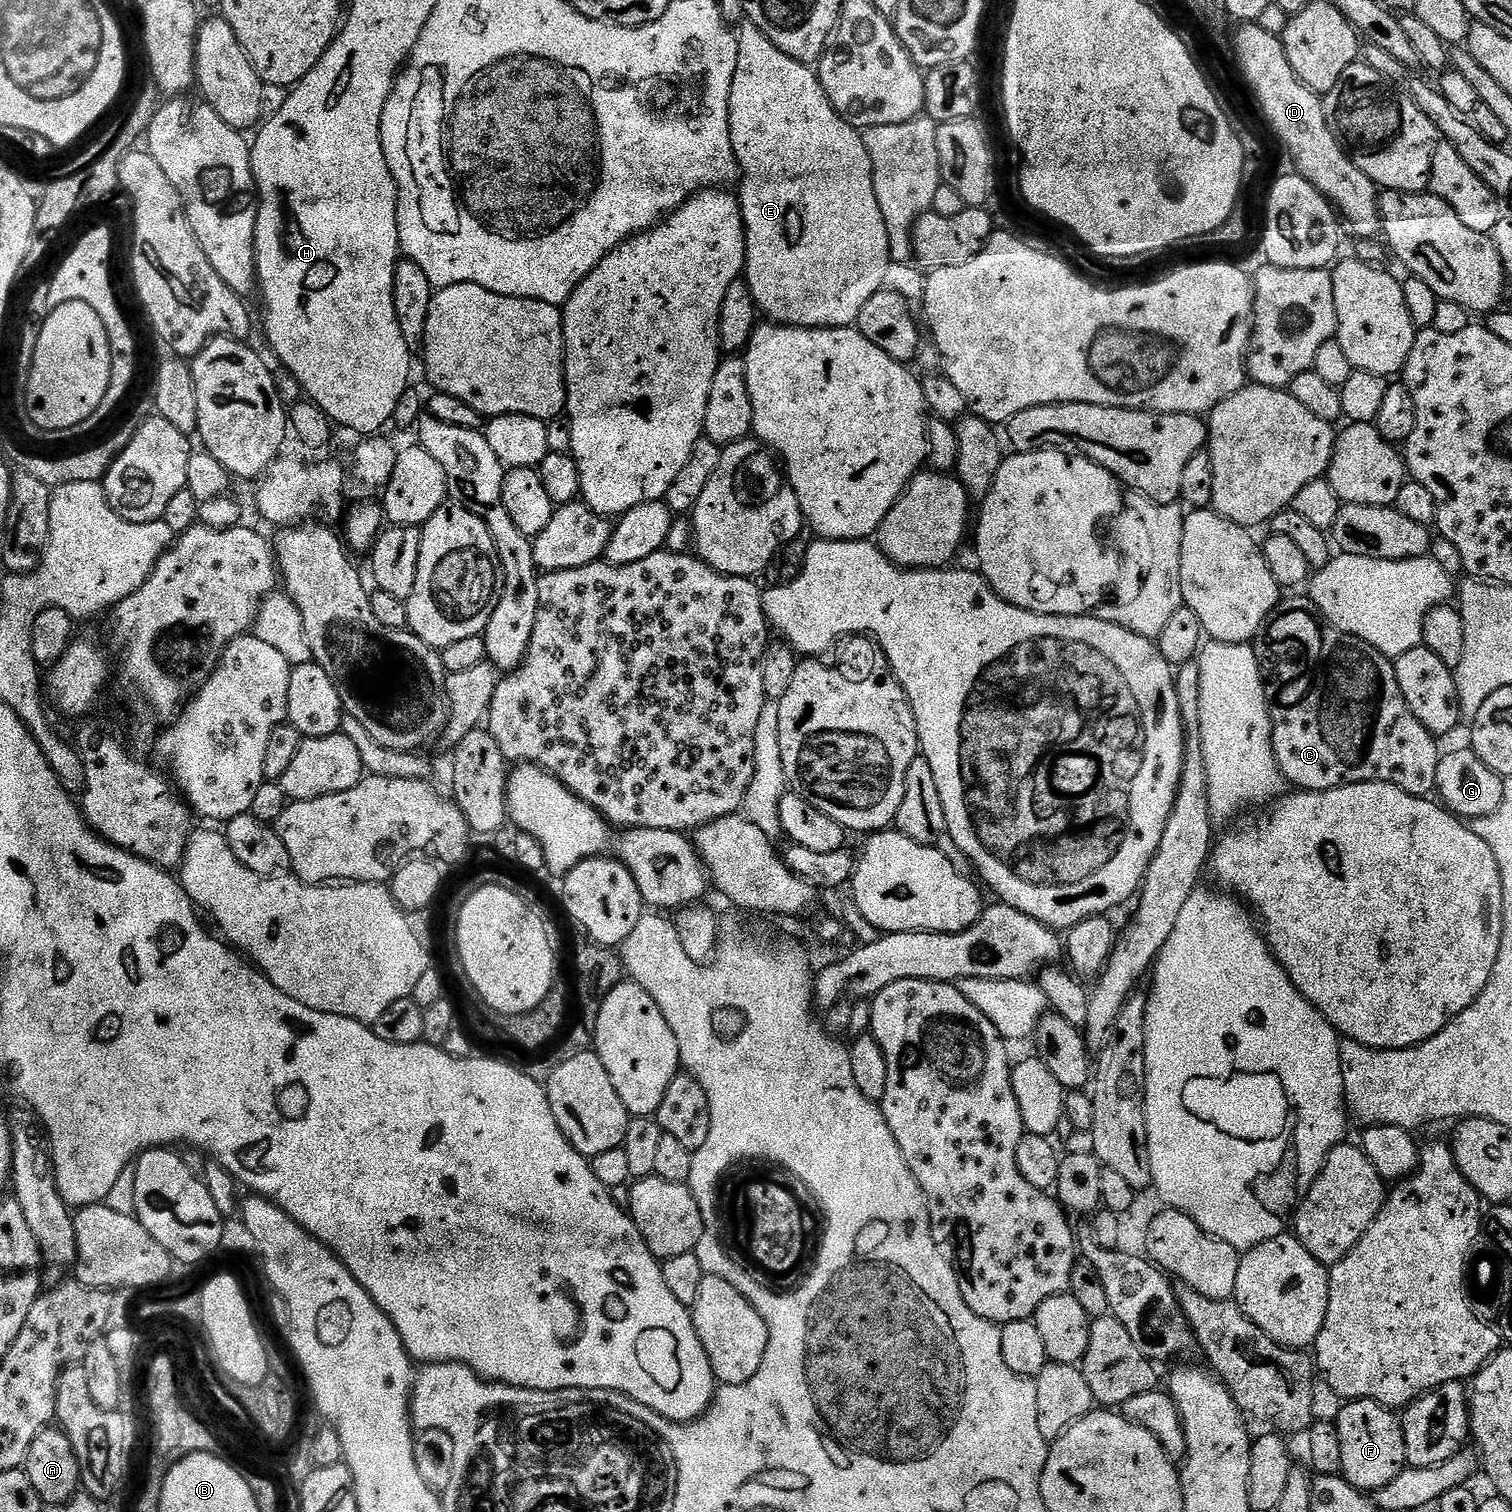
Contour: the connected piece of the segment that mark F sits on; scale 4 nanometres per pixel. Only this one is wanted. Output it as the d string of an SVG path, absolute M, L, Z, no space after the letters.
M1349 1400L1345 1403L1344 1408L1338 1414L1338 1418L1334 1421L1336 1429L1338 1430L1338 1438L1342 1442L1342 1475L1348 1483L1353 1484L1354 1487L1360 1489L1364 1494L1375 1494L1379 1492L1382 1486L1386 1486L1386 1482L1394 1482L1394 1478L1398 1478L1398 1474L1406 1466L1406 1442L1404 1441L1404 1425L1401 1417L1397 1415L1393 1409L1384 1408L1378 1402L1373 1400Z

